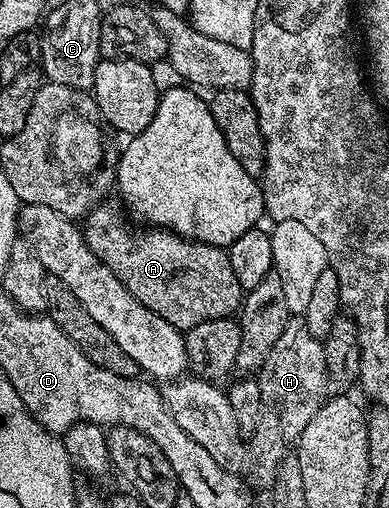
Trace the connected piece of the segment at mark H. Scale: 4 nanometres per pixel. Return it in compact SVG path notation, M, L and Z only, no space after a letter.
M290 319L287 327L283 327L283 335L275 339L275 347L271 347L256 378L261 406L259 423L251 435L251 461L254 465L248 481L254 490L272 490L279 463L296 446L303 427L311 423L311 415L325 404L325 384L328 386L330 381L322 338L311 335L304 320Z

